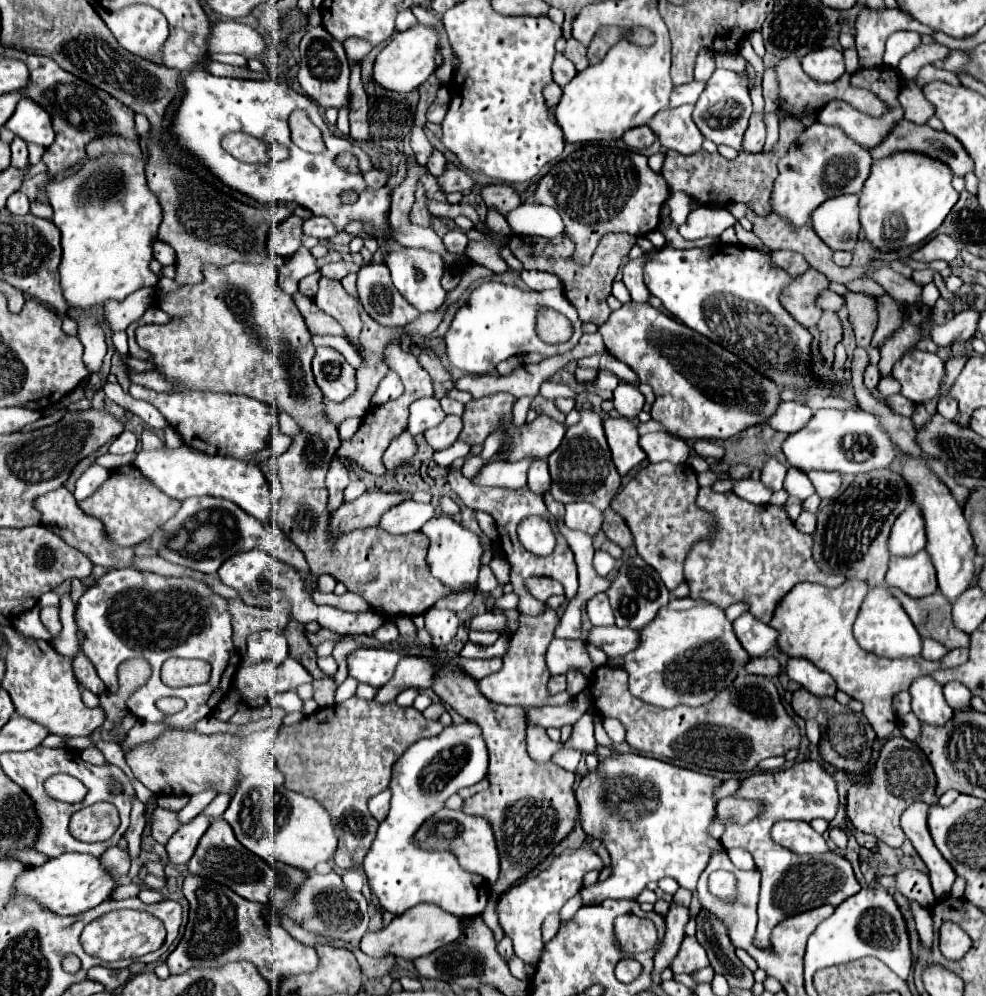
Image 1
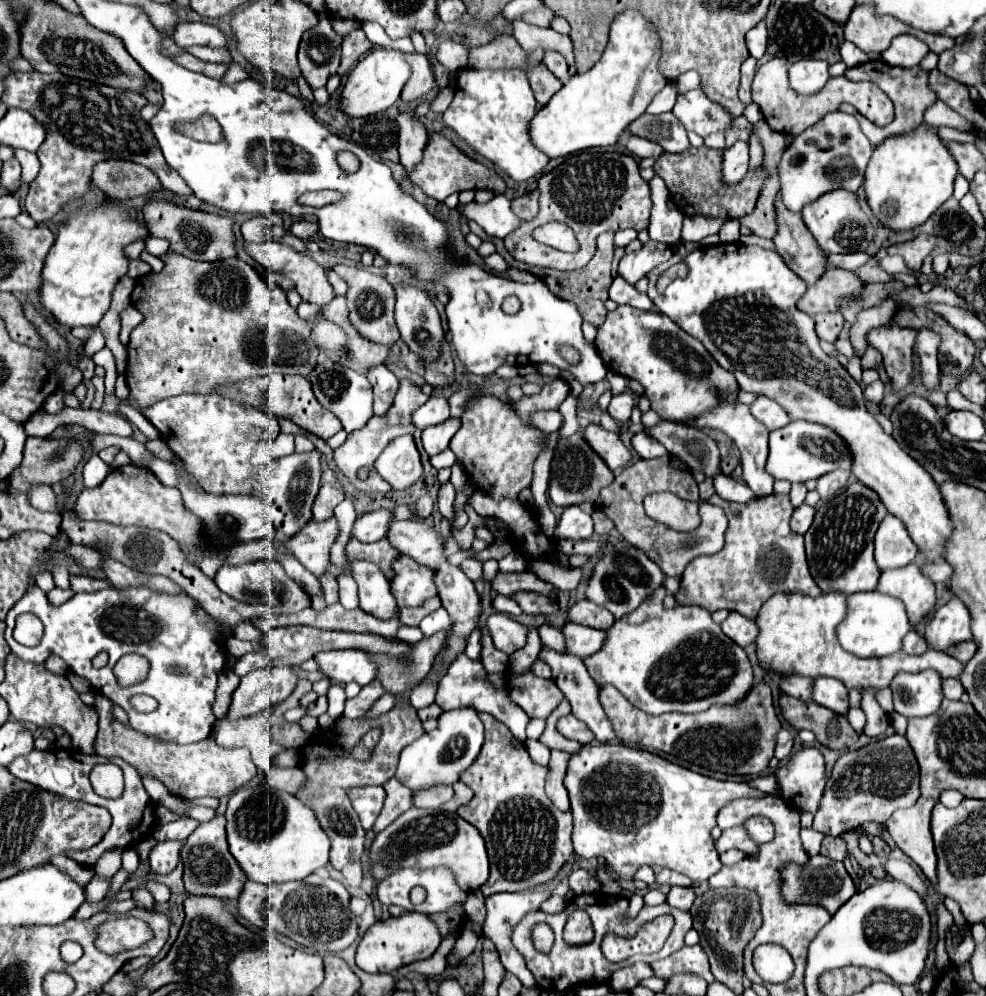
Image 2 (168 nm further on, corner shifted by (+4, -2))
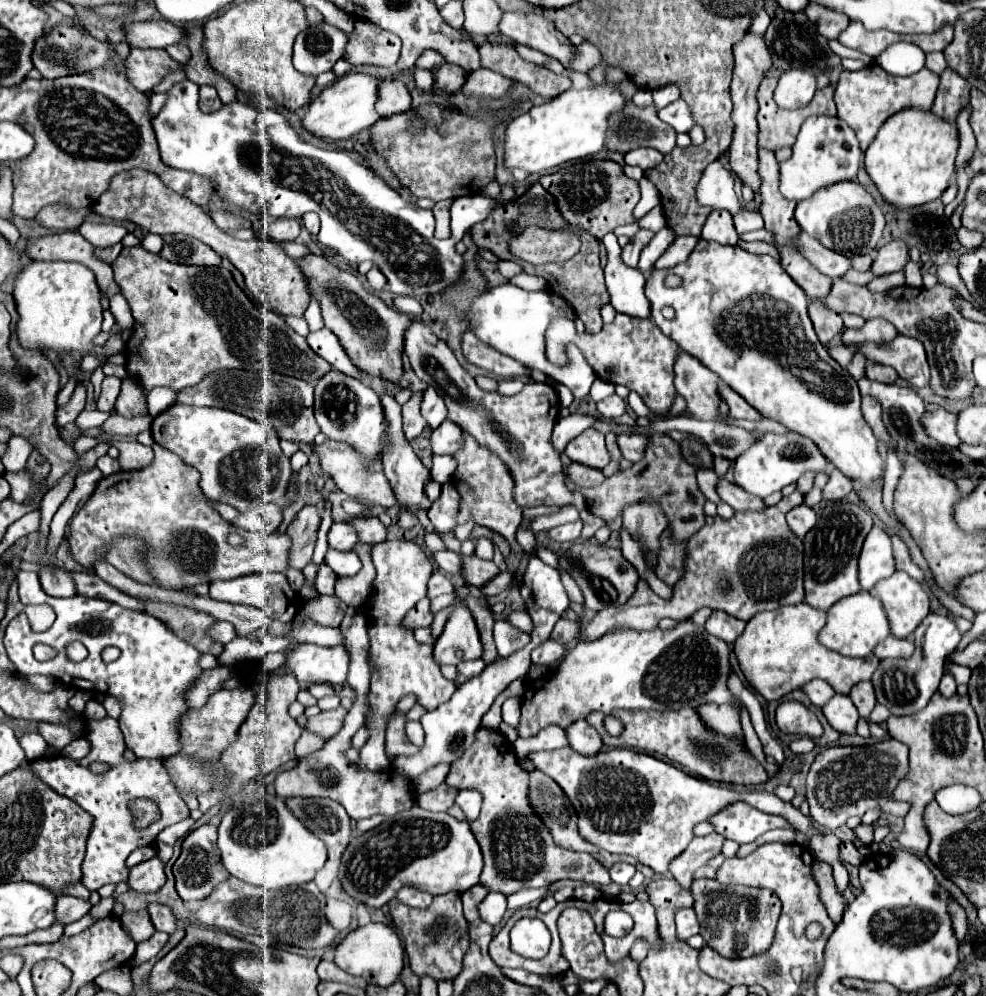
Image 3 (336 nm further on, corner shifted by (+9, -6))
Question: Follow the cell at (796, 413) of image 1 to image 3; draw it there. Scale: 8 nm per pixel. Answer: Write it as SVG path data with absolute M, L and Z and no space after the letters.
M721 386L721 396L723 400L729 404L729 416L733 418L745 418L745 420L753 420L753 422L759 422L763 420L761 412L755 410L745 398L741 398L737 392L733 392L729 386Z

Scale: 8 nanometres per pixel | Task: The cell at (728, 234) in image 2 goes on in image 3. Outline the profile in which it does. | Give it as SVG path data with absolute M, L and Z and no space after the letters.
M715 210L709 214L705 226L703 226L703 234L701 234L703 240L713 240L713 242L719 242L719 244L731 244L735 246L739 236L735 232L735 226L733 226L733 220L731 220L731 214L727 210Z

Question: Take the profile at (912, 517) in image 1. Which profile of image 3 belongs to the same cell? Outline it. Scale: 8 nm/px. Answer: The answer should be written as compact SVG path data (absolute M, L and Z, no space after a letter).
M875 526L863 544L859 556L859 582L863 590L871 590L879 580L889 578L895 572L895 556L891 536Z

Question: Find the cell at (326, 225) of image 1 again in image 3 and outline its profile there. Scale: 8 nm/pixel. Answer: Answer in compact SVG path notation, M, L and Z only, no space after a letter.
M283 218L283 220L275 220L269 224L269 234L273 236L273 240L277 242L289 242L295 240L301 232L301 224L297 220L291 218Z

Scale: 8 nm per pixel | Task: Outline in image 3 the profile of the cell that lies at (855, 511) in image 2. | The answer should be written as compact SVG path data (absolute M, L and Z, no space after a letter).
M837 500L821 510L815 528L811 528L811 532L807 532L803 538L805 602L809 606L829 610L841 598L861 592L857 564L859 564L859 552L863 548L863 540L867 532L871 532L871 528L873 528L873 516L869 514L869 510L865 510L855 502Z

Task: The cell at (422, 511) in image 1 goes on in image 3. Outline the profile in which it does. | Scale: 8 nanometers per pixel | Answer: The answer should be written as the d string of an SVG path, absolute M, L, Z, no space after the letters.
M335 522L329 530L329 546L335 550L353 550L355 544L359 542L357 532L351 528L351 524L345 522Z

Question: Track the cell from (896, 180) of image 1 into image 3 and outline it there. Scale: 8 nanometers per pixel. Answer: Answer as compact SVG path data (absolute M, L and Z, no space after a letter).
M903 110L883 124L865 152L865 170L879 194L893 208L917 208L941 198L955 174L955 156L959 140L957 128L937 118L933 112Z

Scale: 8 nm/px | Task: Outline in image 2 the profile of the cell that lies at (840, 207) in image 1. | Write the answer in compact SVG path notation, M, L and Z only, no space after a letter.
M842 188L826 192L824 196L816 198L812 204L806 204L802 208L802 218L806 228L812 232L812 236L820 244L820 248L828 254L864 252L876 234L874 224L870 222L870 218L866 216L866 212L862 210L858 202L858 194L842 190Z

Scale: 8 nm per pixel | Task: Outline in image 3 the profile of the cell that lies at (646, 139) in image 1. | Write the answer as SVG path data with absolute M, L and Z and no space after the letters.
M637 148L637 150L631 150L625 154L625 164L641 166L643 170L655 168L661 160L663 160L663 154L655 152L653 148Z

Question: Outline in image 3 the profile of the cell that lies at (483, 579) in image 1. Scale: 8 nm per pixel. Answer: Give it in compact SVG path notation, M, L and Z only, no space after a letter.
M439 550L439 552L435 552L435 554L433 554L433 560L437 562L437 566L439 566L441 570L445 570L445 572L449 572L449 574L459 574L459 570L461 570L461 560L459 560L459 556L457 556L455 552L451 552L451 550Z

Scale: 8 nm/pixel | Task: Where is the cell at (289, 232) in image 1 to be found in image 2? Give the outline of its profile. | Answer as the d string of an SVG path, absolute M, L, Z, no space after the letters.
M254 216L246 222L242 222L240 232L244 236L244 240L248 242L260 242L260 240L268 240L268 224L282 224L280 216Z

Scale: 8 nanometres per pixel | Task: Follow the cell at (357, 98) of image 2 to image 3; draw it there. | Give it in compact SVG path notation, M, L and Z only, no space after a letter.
M349 72L341 76L331 86L327 86L313 100L313 104L309 104L309 110L303 118L303 126L317 138L327 138L327 140L351 138L359 130L369 128L379 120L379 112L375 108L379 100L379 84L381 84L379 78L363 72Z

